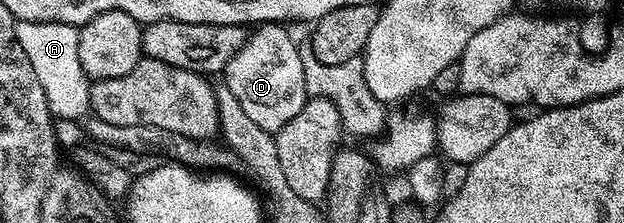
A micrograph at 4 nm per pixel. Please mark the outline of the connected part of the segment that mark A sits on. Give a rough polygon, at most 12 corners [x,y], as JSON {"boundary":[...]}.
{"boundary":[[21,21],[17,40],[58,120],[90,110],[72,23]]}

